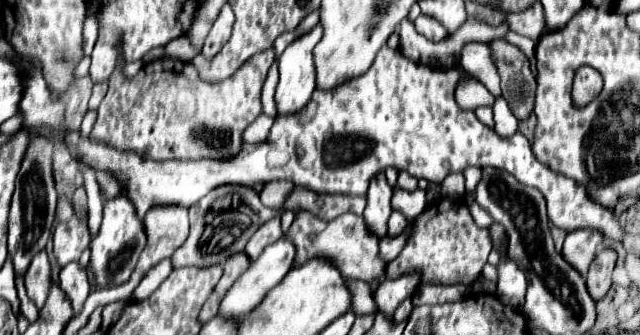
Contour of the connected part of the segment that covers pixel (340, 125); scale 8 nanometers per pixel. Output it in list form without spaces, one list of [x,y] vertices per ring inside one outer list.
[[[384,45],[364,75],[330,91],[316,89],[304,109],[276,117],[268,139],[258,145],[244,143],[238,157],[228,161],[150,161],[132,151],[118,151],[102,141],[82,137],[80,131],[70,131],[64,125],[64,103],[50,97],[42,73],[22,59],[16,59],[16,63],[26,69],[28,79],[20,103],[24,125],[62,131],[64,143],[76,159],[94,171],[108,171],[114,175],[120,183],[120,191],[132,197],[140,221],[144,221],[146,211],[152,207],[192,207],[220,185],[252,185],[254,181],[268,183],[286,179],[318,193],[366,195],[370,179],[386,167],[408,171],[412,177],[430,183],[442,183],[446,175],[462,173],[466,167],[494,167],[512,173],[522,185],[540,189],[548,205],[548,219],[556,227],[564,231],[590,227],[614,241],[624,239],[624,231],[614,213],[594,203],[584,185],[538,163],[526,137],[516,133],[510,139],[502,139],[494,129],[482,125],[474,111],[466,111],[456,103],[456,85],[466,75],[460,65],[420,65]]]

